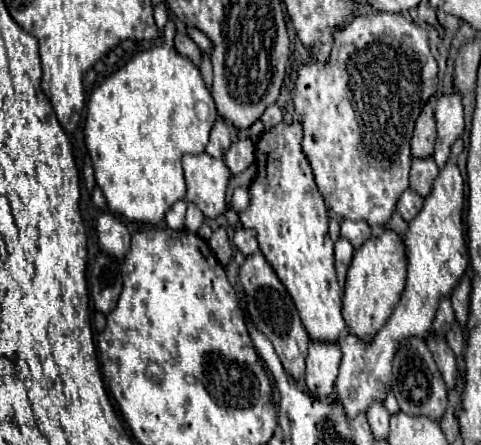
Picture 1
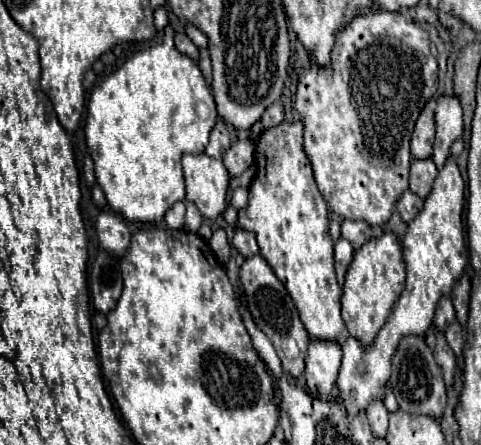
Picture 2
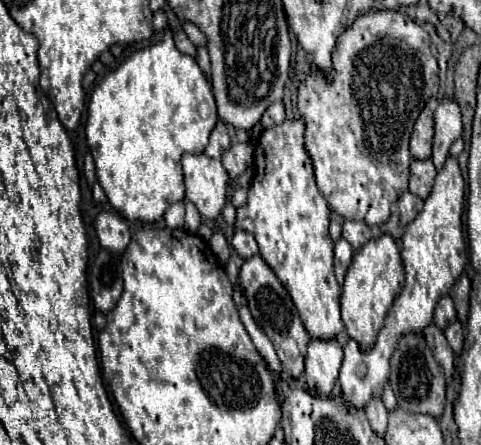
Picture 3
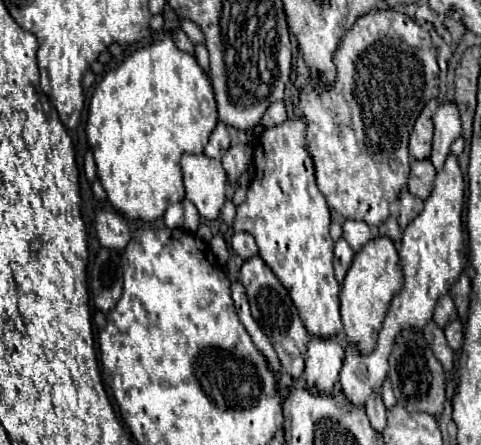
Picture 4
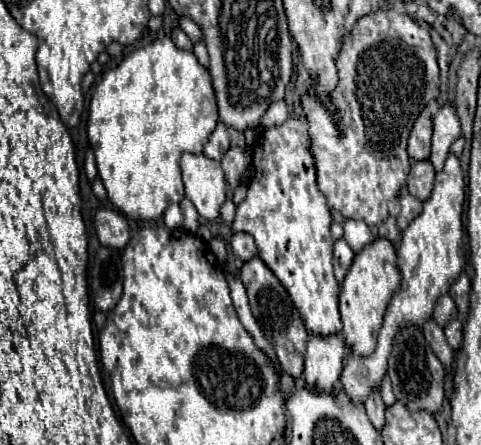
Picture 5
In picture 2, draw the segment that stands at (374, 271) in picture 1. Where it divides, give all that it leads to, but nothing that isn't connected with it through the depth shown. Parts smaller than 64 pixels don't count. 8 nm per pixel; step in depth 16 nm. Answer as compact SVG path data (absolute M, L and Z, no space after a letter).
M384 232L378 238L370 238L362 248L358 248L348 268L342 294L342 318L348 334L356 336L364 344L372 344L376 332L384 326L402 292L404 280L406 264L402 256L402 244L394 232Z

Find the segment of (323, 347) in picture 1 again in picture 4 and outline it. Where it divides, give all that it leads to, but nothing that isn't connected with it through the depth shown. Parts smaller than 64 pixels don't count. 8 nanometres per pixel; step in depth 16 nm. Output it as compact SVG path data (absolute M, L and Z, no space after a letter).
M312 336L306 352L304 378L310 392L330 394L340 374L340 364L344 360L344 346L338 338L318 338Z

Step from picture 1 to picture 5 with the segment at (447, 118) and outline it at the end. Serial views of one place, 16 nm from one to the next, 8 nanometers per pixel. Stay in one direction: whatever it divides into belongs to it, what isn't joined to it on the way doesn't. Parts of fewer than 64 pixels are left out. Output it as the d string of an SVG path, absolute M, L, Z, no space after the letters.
M444 104L438 108L438 112L434 114L434 138L432 138L432 154L430 154L430 162L434 166L434 170L442 170L444 160L450 152L452 142L460 136L460 120L458 120L458 112L454 106Z

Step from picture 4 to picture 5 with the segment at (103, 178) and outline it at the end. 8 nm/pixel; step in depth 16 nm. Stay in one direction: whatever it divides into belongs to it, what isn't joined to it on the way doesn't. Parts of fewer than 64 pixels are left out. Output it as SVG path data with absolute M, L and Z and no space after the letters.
M169 35L130 52L114 70L106 72L90 100L88 142L96 156L98 176L116 210L128 218L156 220L164 210L184 198L180 156L184 152L202 154L208 136L218 124L218 108L210 72L202 68L192 52L174 46Z

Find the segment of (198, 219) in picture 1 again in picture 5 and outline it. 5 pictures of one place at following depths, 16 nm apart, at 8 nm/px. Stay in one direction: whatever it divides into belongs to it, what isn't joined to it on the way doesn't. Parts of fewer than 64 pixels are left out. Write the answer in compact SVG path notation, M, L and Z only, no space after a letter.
M184 198L180 204L182 204L182 210L184 210L184 228L194 234L198 230L198 212L188 198Z

